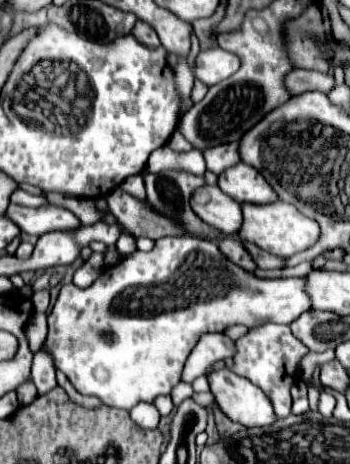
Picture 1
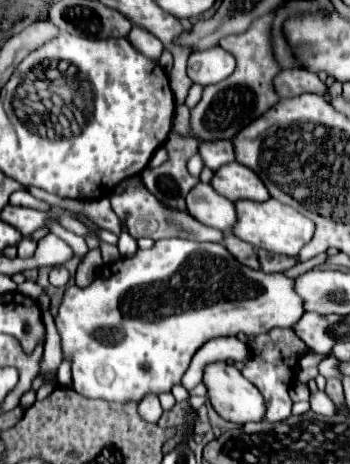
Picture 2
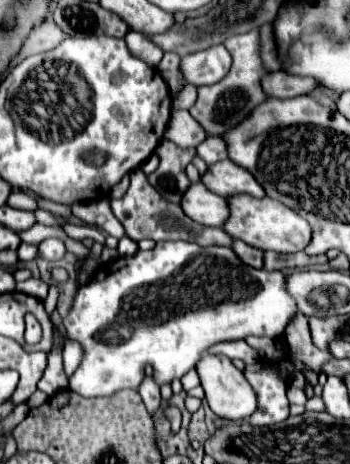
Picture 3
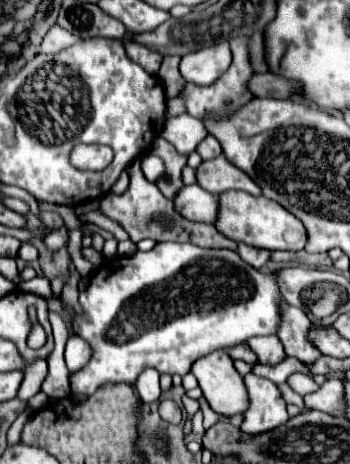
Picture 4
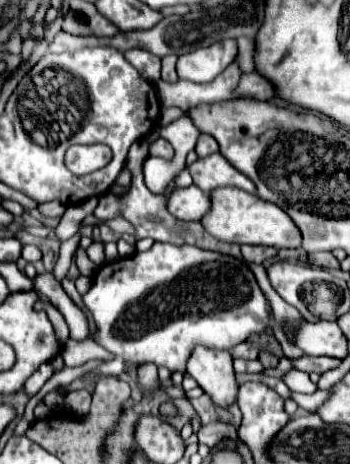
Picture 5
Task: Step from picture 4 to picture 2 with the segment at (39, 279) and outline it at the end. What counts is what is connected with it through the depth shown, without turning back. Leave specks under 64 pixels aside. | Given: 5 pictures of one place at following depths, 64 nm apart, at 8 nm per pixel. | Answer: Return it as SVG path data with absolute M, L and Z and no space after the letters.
M26 280L24 284L20 284L18 286L18 290L22 292L22 294L26 294L26 296L30 296L30 298L38 298L38 296L42 296L44 294L44 288L42 286L38 286L36 282L32 282L32 280Z

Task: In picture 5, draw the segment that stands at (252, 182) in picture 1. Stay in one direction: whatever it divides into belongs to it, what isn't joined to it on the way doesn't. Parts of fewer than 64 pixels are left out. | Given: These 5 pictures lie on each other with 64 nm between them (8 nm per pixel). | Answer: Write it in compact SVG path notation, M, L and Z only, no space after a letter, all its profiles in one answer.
M220 152L198 158L188 166L188 170L194 178L194 184L206 194L220 186L236 186L250 194L256 192L256 186L252 184L252 180L246 178L242 172L238 172Z

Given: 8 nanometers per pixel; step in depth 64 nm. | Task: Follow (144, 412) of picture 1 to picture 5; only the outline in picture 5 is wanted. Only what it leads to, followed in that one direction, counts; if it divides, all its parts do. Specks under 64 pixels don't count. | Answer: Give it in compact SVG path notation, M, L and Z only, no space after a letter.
M146 362L140 366L138 370L138 378L142 382L142 386L146 388L146 392L154 392L156 390L156 380L158 380L158 372L156 372L156 364L152 362Z

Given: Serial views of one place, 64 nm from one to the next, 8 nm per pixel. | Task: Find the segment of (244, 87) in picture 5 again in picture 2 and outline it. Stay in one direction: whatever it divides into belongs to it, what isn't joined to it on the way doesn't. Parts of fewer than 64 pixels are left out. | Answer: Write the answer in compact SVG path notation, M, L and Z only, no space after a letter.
M300 68L282 70L274 80L274 88L280 98L294 98L304 92L314 92L314 94L326 92L326 84L316 74L304 72Z

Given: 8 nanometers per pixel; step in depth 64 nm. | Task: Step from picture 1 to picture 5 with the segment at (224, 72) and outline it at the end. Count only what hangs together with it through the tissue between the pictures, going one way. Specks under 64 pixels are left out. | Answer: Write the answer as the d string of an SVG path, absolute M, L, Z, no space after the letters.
M222 40L206 50L182 54L176 62L176 72L182 80L190 82L212 82L232 60L236 58L236 40Z

